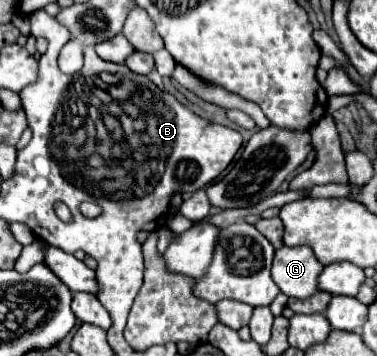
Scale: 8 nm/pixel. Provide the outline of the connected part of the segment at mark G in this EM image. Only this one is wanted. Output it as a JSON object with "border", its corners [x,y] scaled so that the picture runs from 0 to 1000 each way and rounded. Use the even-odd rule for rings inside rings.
{"border":[[[745,694],[729,705],[719,772],[761,834],[814,840],[841,817],[841,784],[857,744],[825,694]]]}

